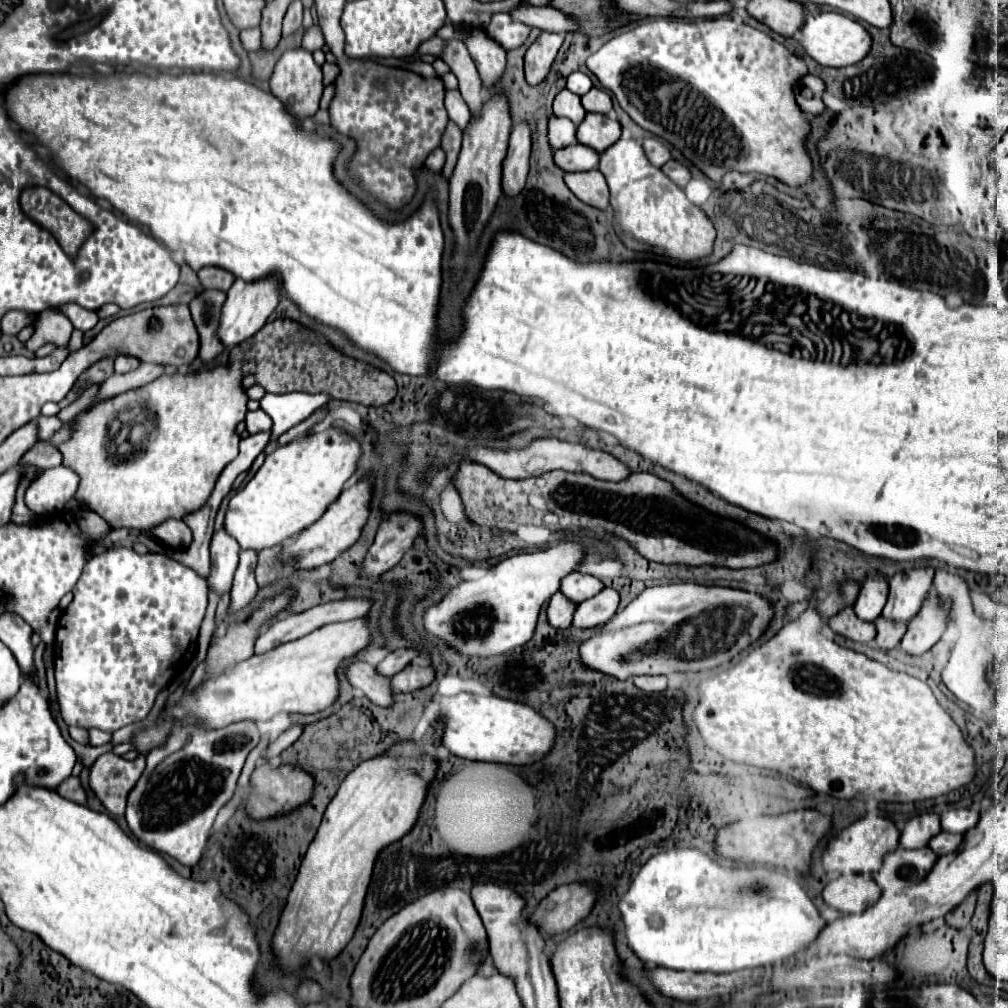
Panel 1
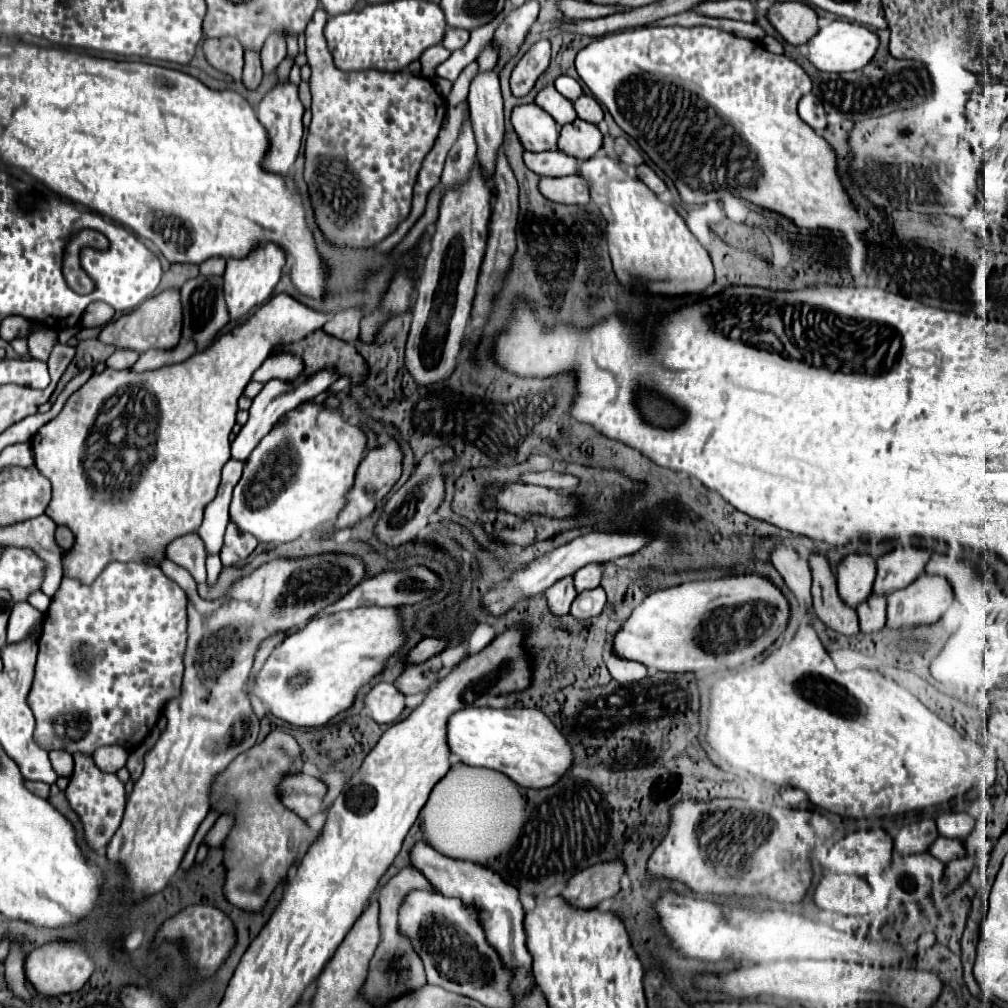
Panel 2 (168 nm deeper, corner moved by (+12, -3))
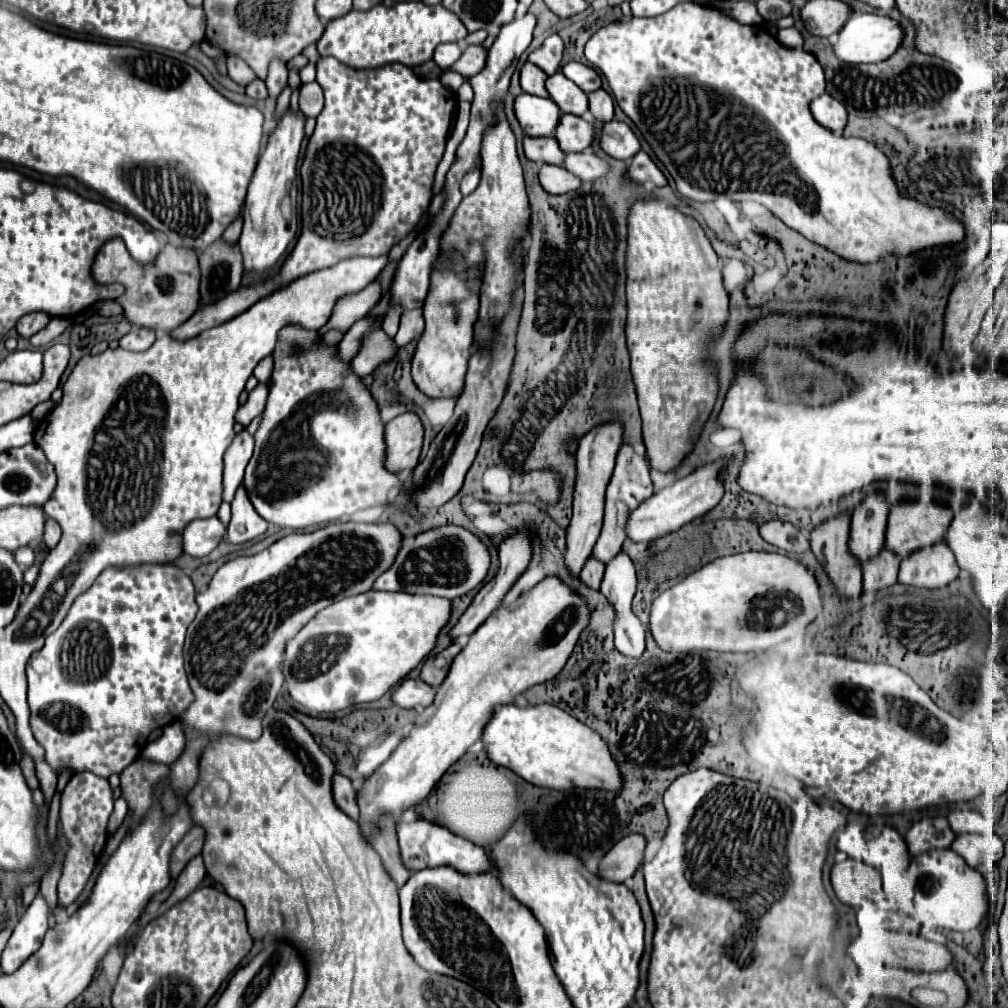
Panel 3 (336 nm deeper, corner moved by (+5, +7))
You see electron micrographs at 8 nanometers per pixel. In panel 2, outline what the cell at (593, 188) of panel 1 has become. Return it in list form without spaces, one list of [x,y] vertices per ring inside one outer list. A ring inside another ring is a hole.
[[[569,175],[569,177],[543,177],[539,181],[539,191],[563,205],[587,205],[589,203],[589,183],[581,175]]]

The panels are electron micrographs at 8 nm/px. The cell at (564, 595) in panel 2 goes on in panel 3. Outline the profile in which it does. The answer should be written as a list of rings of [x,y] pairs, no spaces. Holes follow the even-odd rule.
[[[618,421],[596,425],[590,433],[586,433],[580,439],[580,447],[576,453],[576,485],[574,485],[574,501],[572,501],[572,521],[566,529],[568,533],[568,551],[566,551],[566,565],[574,575],[580,575],[582,565],[592,553],[592,547],[600,535],[602,529],[602,517],[604,517],[604,491],[612,477],[614,459],[622,445],[622,425]]]

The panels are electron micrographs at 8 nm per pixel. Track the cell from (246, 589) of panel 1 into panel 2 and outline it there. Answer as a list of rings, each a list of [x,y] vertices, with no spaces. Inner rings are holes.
[[[229,523],[227,533],[225,533],[225,545],[221,549],[223,567],[233,567],[245,561],[253,553],[255,547],[257,547],[257,539],[253,539],[253,535],[241,533],[233,523]]]

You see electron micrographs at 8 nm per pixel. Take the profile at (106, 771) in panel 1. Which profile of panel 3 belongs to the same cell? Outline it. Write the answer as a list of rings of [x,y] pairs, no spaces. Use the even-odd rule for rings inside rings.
[[[86,771],[86,773],[74,775],[68,781],[66,789],[62,791],[60,823],[64,829],[64,837],[68,841],[68,851],[66,851],[66,859],[64,859],[62,877],[58,881],[58,903],[60,905],[68,907],[82,895],[98,859],[102,857],[102,849],[108,839],[106,823],[108,823],[112,809],[114,809],[114,799],[112,799],[110,783],[94,773]]]

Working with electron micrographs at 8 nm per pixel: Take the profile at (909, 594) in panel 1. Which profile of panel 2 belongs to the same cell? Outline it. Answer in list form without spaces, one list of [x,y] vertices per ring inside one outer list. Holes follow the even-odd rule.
[[[899,549],[885,557],[879,557],[873,593],[887,597],[891,591],[909,587],[925,571],[929,555],[929,551],[921,549]]]

